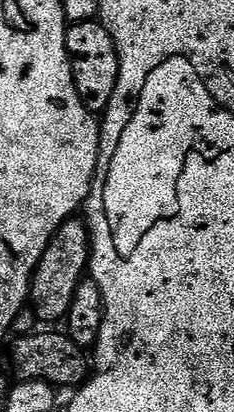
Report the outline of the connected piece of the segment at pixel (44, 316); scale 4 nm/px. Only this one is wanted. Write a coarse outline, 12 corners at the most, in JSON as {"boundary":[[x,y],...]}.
{"boundary":[[66,219],[29,283],[42,324],[68,316],[87,275],[89,228]]}

